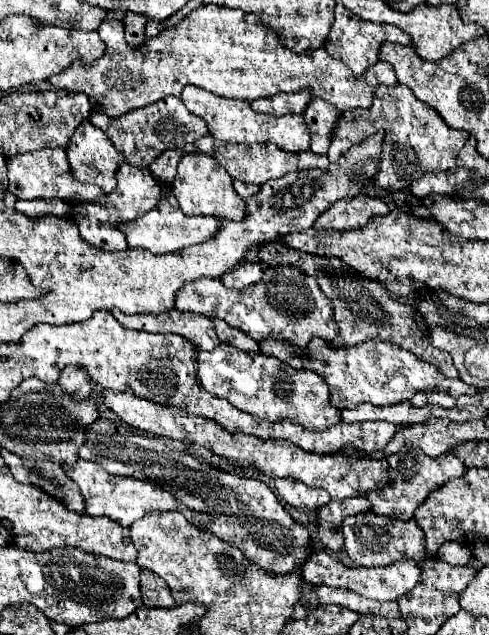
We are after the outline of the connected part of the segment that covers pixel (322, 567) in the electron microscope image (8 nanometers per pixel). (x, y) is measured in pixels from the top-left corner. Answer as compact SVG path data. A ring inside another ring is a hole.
M315 552L303 564L303 580L307 580L309 584L315 584L315 586L327 584L327 586L337 586L337 588L349 588L369 600L379 600L379 602L395 600L397 596L409 592L419 582L419 574L421 574L421 568L413 560L399 560L385 568L347 568L339 560L329 556L327 552Z

